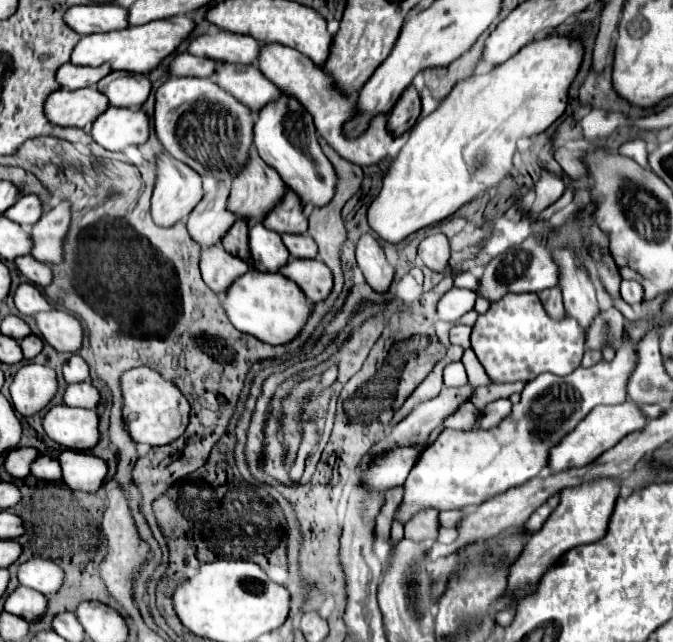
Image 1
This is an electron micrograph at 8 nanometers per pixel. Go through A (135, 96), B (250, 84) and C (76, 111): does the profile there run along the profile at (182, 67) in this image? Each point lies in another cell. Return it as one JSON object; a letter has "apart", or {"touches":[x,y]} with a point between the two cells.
{"A":"apart","B":{"touches":[216,69]},"C":"apart"}

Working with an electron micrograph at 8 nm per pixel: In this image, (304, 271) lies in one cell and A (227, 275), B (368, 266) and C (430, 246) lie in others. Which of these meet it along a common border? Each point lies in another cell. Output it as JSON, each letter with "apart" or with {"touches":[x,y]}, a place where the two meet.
{"A":"apart","B":"apart","C":"apart"}

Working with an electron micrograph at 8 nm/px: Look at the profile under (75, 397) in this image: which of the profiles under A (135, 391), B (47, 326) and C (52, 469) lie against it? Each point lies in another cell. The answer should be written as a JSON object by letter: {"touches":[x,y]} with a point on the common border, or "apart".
{"A":"apart","B":"apart","C":"apart"}

